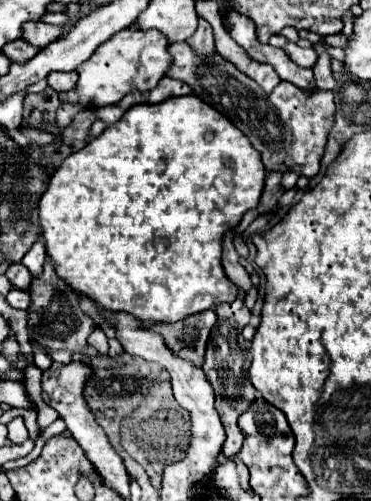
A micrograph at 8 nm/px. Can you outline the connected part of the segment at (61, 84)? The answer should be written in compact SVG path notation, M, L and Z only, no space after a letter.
M51 73L47 79L49 79L49 85L51 85L55 91L67 91L67 89L71 89L71 85L75 85L75 75Z

